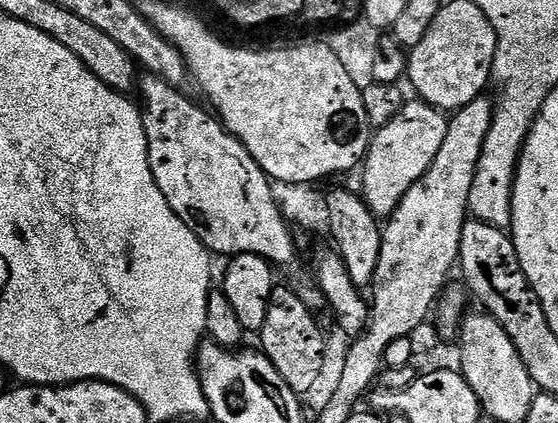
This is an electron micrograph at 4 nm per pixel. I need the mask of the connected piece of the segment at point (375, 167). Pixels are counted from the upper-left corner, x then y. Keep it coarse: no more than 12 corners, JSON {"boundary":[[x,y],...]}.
{"boundary":[[412,99],[373,132],[362,196],[391,217],[430,171],[449,118]]}

